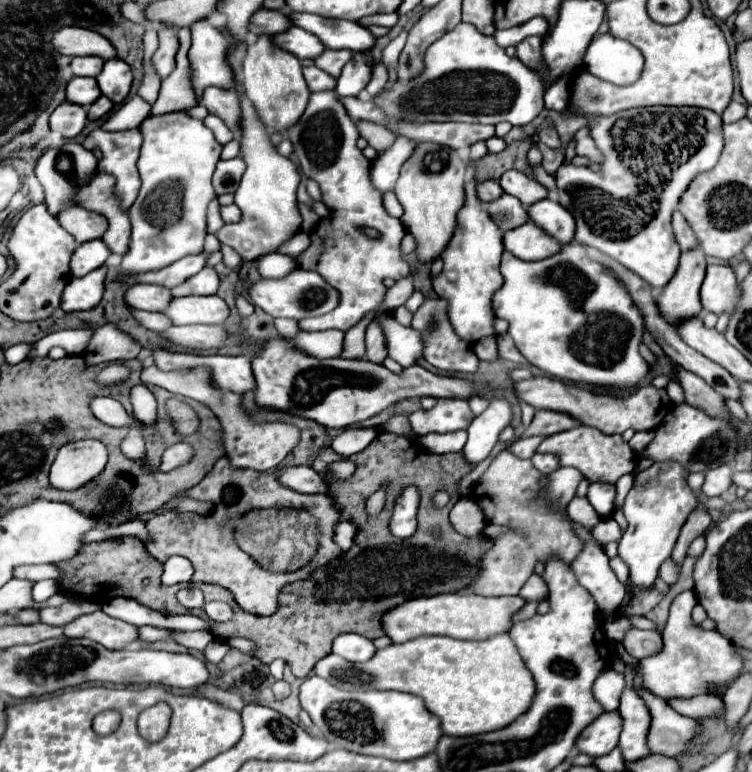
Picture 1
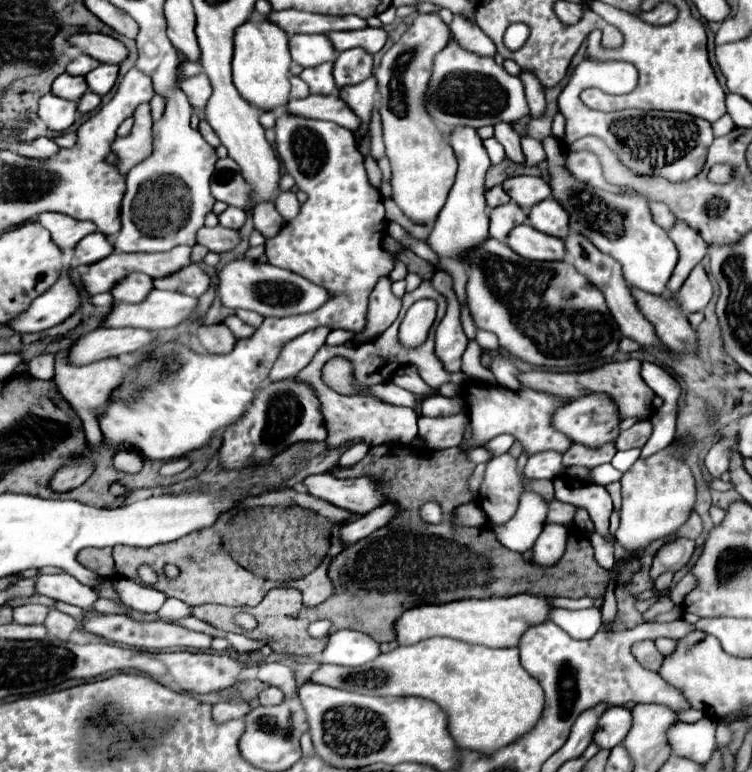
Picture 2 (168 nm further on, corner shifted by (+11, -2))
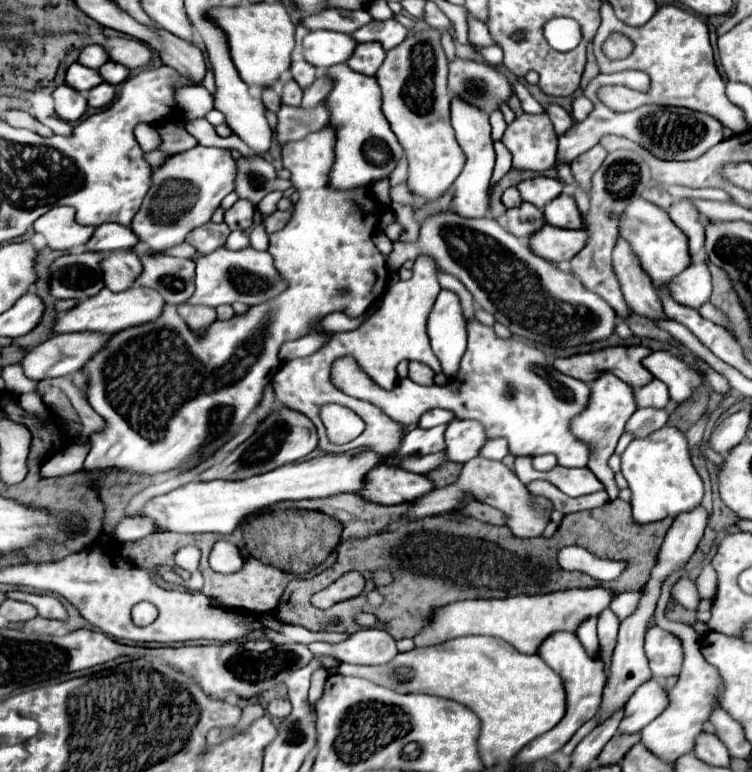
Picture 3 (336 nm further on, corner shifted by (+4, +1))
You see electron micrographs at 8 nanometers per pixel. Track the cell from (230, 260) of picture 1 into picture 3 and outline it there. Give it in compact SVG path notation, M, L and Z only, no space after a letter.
M182 243L182 245L176 245L176 247L172 247L172 249L166 249L164 251L166 255L172 255L172 257L184 257L184 259L194 259L194 255L198 253L192 245L188 245L188 243Z

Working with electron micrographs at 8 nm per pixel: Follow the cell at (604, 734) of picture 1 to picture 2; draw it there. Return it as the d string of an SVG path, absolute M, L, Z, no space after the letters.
M611 706L605 716L601 716L601 724L597 728L595 742L599 748L615 748L621 744L631 730L633 724L633 714L627 706Z

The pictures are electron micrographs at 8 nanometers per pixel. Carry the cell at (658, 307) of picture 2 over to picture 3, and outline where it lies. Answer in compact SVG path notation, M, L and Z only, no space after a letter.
M620 237L614 247L612 259L614 259L616 277L622 285L622 293L630 309L654 323L668 319L662 311L662 303L652 287L650 277L638 265L638 259L632 255L630 245Z

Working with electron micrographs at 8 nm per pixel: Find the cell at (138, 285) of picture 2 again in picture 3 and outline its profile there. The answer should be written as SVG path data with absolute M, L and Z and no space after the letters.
M116 251L102 261L102 269L106 287L112 291L124 291L136 285L142 263L132 251Z

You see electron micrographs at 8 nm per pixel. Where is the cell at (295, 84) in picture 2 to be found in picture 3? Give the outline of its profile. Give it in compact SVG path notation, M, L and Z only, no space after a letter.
M286 81L282 87L282 103L286 105L300 105L302 101L302 89L300 85L296 85L296 81Z

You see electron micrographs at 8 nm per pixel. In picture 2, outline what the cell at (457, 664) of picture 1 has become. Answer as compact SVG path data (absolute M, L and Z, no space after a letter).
M429 638L425 642L419 642L415 646L399 646L397 650L389 654L381 654L377 660L361 666L361 668L345 668L345 666L333 666L333 664L321 664L319 670L311 676L313 682L335 686L335 688L347 688L361 694L373 694L373 696L421 696L429 698L435 704L439 704L449 714L449 730L459 744L459 748L475 750L483 756L493 756L497 750L513 744L517 738L533 730L537 724L545 694L539 682L525 672L525 668L519 662L519 650L517 648L487 648L487 646L475 646L453 638Z

